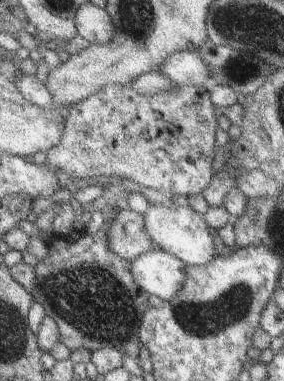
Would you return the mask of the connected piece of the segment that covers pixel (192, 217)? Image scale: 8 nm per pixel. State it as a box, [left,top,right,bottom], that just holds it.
[143,204,216,266]

